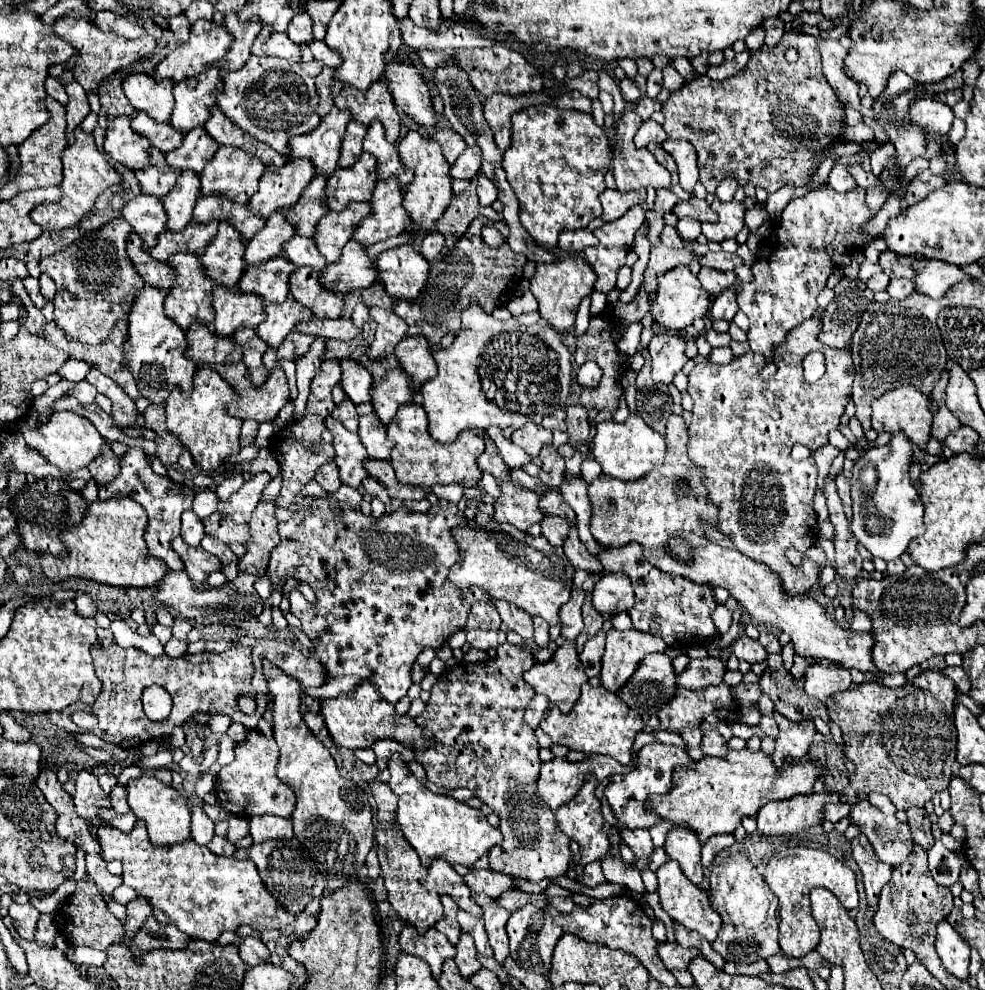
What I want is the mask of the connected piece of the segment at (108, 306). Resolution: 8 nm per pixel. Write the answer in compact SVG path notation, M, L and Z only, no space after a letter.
M73 243L45 257L39 267L43 273L49 273L57 285L57 295L53 299L57 327L73 341L91 347L103 345L119 319L129 319L137 291L145 287L125 247L113 249L113 245L105 243Z

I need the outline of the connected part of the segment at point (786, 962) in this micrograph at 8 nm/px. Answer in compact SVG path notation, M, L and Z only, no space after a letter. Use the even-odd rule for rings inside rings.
M785 953L771 955L771 957L767 959L767 963L769 963L769 969L771 969L773 973L785 973L785 971L797 967L797 959L795 959L795 963L793 963ZM791 965L793 965L793 967L791 967Z

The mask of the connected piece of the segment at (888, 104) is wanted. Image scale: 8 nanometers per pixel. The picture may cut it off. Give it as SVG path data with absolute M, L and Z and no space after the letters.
M897 71L887 79L885 91L873 103L873 113L875 113L873 121L885 129L889 143L895 145L899 167L907 167L917 157L931 159L935 155L943 155L945 163L951 169L957 165L955 147L949 141L949 131L955 119L953 109L939 101L937 95L929 91L925 85L917 83L915 79L909 79L907 73Z

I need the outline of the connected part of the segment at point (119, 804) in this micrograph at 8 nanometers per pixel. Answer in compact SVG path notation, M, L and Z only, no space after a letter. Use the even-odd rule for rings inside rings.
M115 785L113 791L109 793L109 799L111 799L111 805L115 811L127 813L127 799L125 799L125 787L123 785Z

